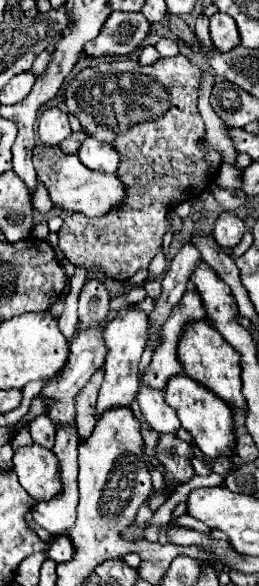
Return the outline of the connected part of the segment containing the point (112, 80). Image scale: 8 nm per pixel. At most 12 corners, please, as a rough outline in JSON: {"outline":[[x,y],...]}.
{"outline":[[186,56],[82,68],[64,102],[120,154],[124,210],[68,214],[74,266],[148,268],[222,154]]}

